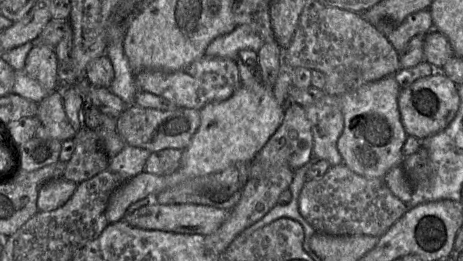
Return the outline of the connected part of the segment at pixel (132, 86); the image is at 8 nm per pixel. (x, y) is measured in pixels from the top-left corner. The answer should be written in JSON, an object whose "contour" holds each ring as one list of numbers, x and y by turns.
{"contour":[[111,40,106,49,106,56,110,59,114,69,114,79,109,86,116,96,121,98,128,106,134,103,139,92,135,83,135,73,129,65,124,53,122,40]]}

